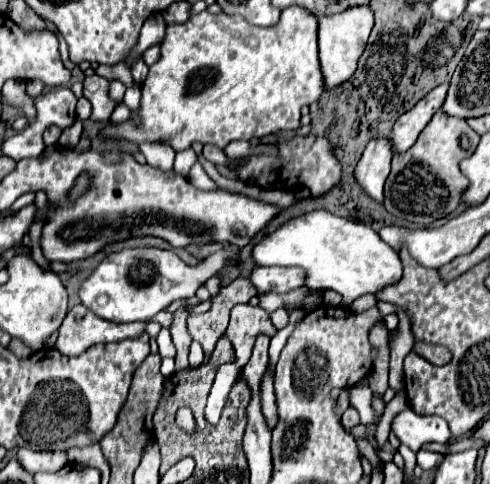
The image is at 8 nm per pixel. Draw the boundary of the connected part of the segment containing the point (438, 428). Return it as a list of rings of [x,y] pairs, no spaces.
[[[404,410],[394,416],[392,432],[414,452],[418,452],[424,442],[446,444],[450,440],[448,424],[440,416],[420,416],[412,410]]]

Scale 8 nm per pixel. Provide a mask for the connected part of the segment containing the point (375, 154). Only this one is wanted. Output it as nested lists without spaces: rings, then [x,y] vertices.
[[[388,138],[370,140],[362,158],[354,168],[354,178],[362,186],[362,190],[376,202],[382,202],[384,196],[384,182],[390,174],[390,160],[392,160],[392,144]]]

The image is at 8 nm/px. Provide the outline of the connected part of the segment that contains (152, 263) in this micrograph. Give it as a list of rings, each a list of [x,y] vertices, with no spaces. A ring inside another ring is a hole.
[[[130,248],[108,254],[96,270],[84,278],[80,286],[80,298],[86,308],[96,316],[114,322],[134,322],[150,320],[160,310],[168,308],[178,298],[192,298],[194,292],[212,278],[226,262],[238,260],[238,248],[222,248],[220,252],[208,256],[198,266],[188,266],[178,258],[174,250],[162,248]]]

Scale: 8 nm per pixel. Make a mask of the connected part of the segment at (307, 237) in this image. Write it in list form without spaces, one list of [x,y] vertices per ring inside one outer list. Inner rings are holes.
[[[312,210],[284,222],[270,234],[264,234],[252,248],[252,258],[258,266],[298,266],[306,272],[308,288],[336,290],[350,304],[362,294],[376,294],[380,288],[402,278],[398,254],[380,240],[380,234],[370,226],[334,216],[328,210]]]

